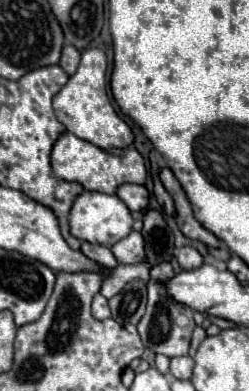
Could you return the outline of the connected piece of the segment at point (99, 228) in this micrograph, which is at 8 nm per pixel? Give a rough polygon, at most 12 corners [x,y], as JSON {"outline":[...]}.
{"outline":[[83,191],[69,211],[73,237],[111,247],[133,217],[117,195]]}

